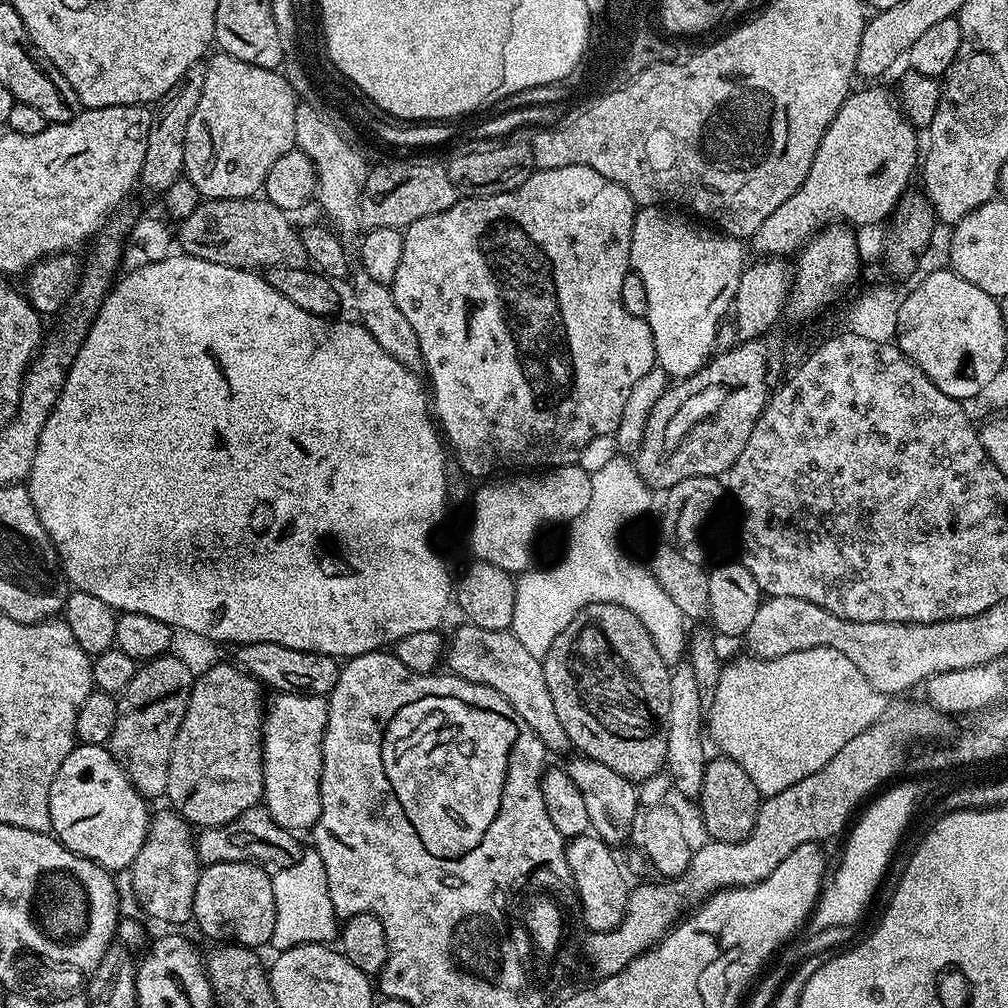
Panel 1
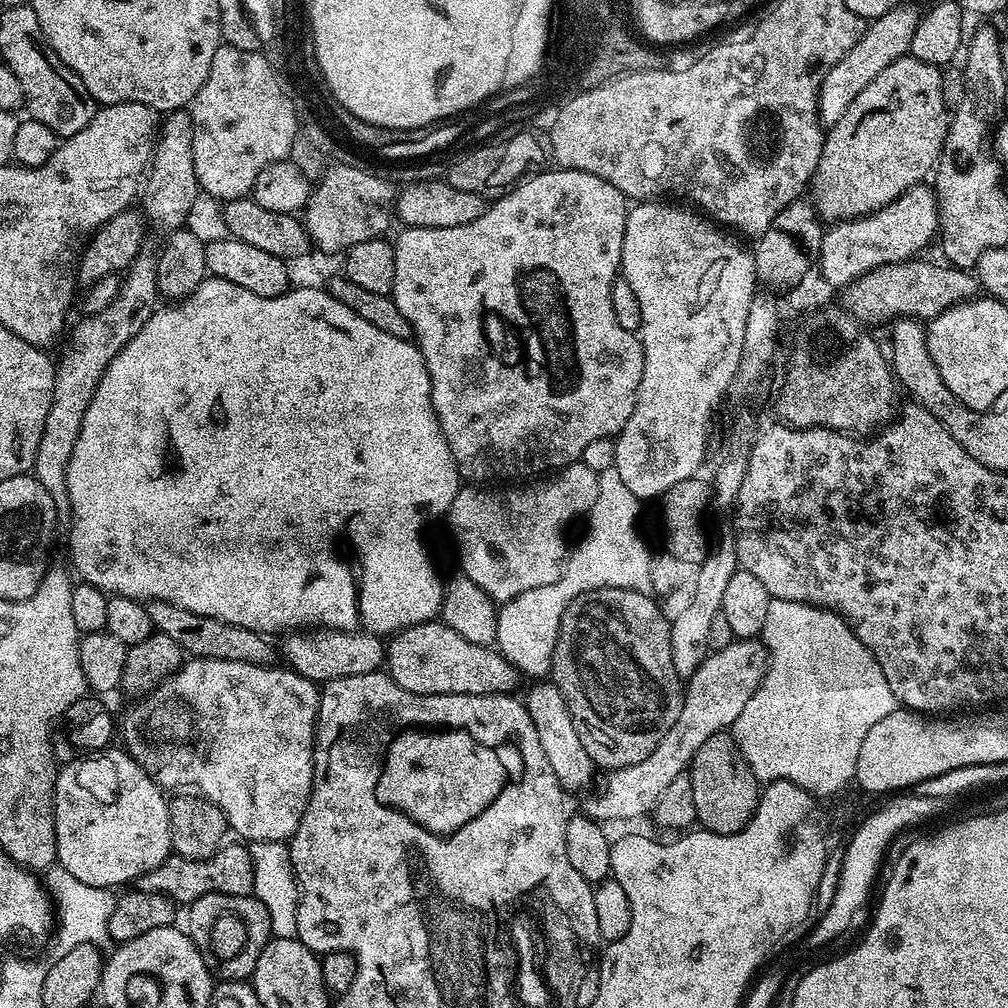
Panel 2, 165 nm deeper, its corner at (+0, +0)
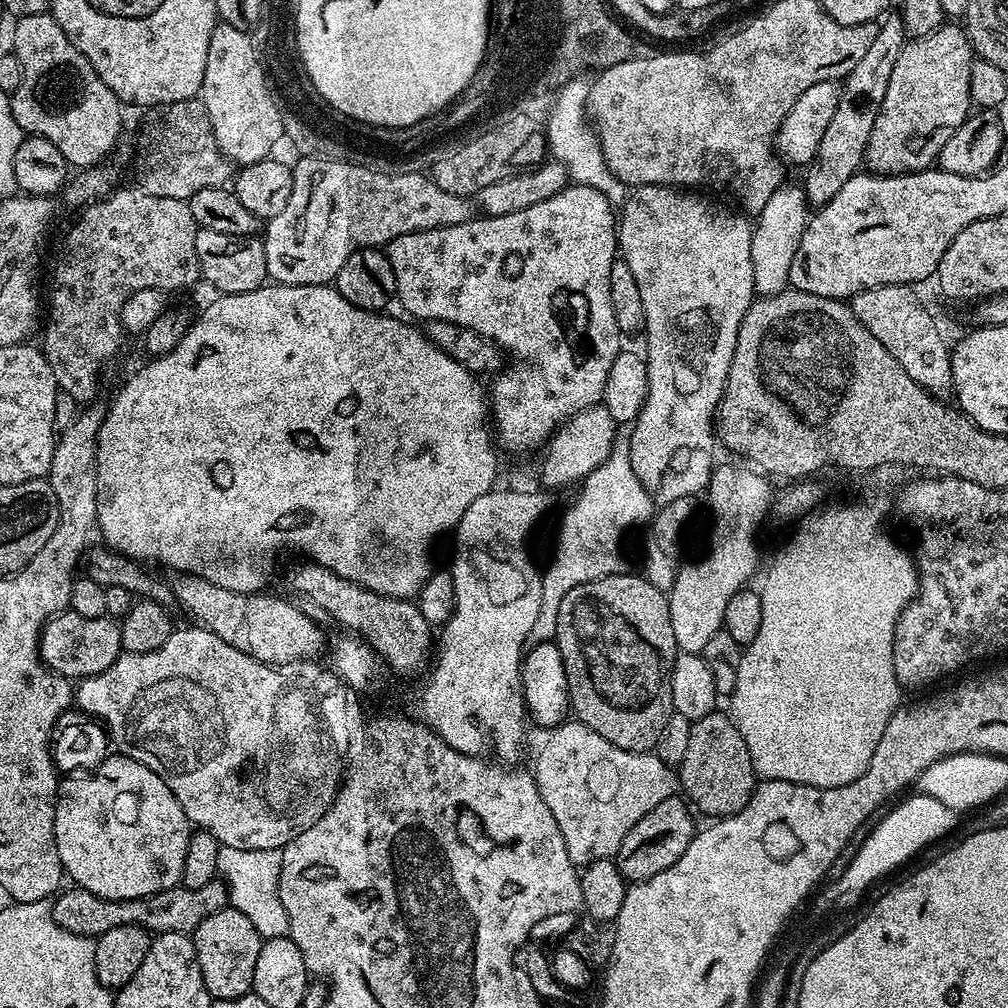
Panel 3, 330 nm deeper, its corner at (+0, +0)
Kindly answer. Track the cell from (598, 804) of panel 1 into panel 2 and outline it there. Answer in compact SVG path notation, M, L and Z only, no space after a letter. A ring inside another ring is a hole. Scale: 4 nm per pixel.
M551 682L533 684L536 685L522 696L530 714L530 722L534 722L534 730L538 730L538 742L542 742L542 751L550 761L550 770L554 770L565 793L572 794L575 788L582 787L587 780L592 780L598 775L596 763L590 758L590 754L586 754L586 746L582 746L582 738L578 738L578 730L574 730L566 698L562 698L562 690L558 690L558 686Z

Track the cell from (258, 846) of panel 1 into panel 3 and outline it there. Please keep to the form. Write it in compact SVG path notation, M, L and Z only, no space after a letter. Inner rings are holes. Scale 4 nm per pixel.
M220 878L212 880L206 886L197 888L177 886L137 900L107 900L98 898L98 894L90 894L90 890L85 888L75 886L66 888L51 901L54 922L67 931L91 938L106 934L106 930L114 930L114 926L126 924L137 924L140 928L145 928L149 934L161 932L191 934L203 920L210 918L210 914L229 907L228 890Z

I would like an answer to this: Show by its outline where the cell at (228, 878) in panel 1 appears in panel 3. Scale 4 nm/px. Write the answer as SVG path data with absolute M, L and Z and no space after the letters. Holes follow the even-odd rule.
M231 906L223 908L210 914L190 935L202 970L202 982L213 1001L242 998L253 991L254 962L258 962L262 938L246 914Z

